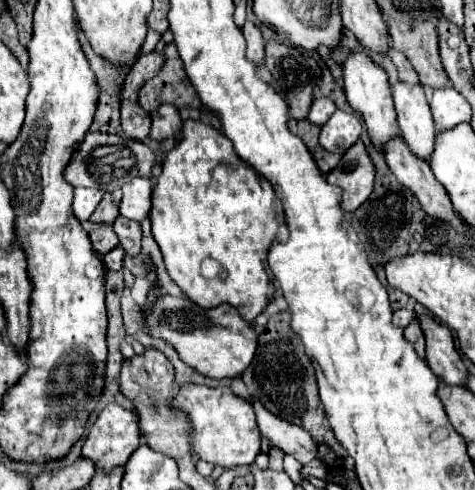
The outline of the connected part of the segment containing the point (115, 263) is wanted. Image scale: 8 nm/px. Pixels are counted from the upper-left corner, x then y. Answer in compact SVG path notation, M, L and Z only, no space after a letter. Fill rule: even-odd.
M117 245L115 249L111 249L109 253L103 255L105 267L111 269L111 271L119 271L123 267L123 255L125 255L125 251L121 249L121 245Z

